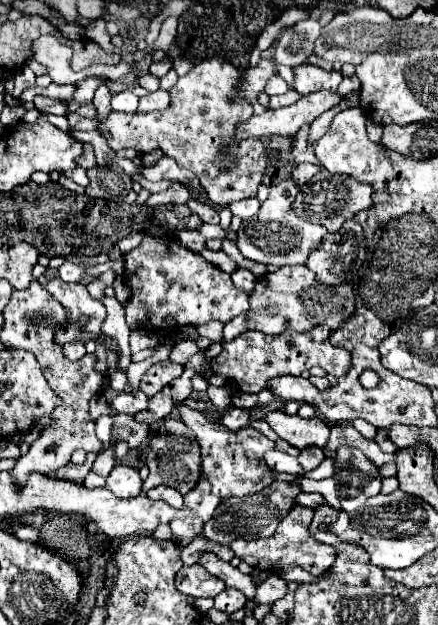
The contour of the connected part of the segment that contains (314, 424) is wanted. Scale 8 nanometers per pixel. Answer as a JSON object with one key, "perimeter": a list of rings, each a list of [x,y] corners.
{"perimeter":[[[273,410],[265,416],[269,426],[277,432],[279,438],[287,440],[291,446],[305,450],[305,448],[325,448],[329,438],[329,424],[321,418],[301,418],[301,416],[287,416],[281,410]]]}

